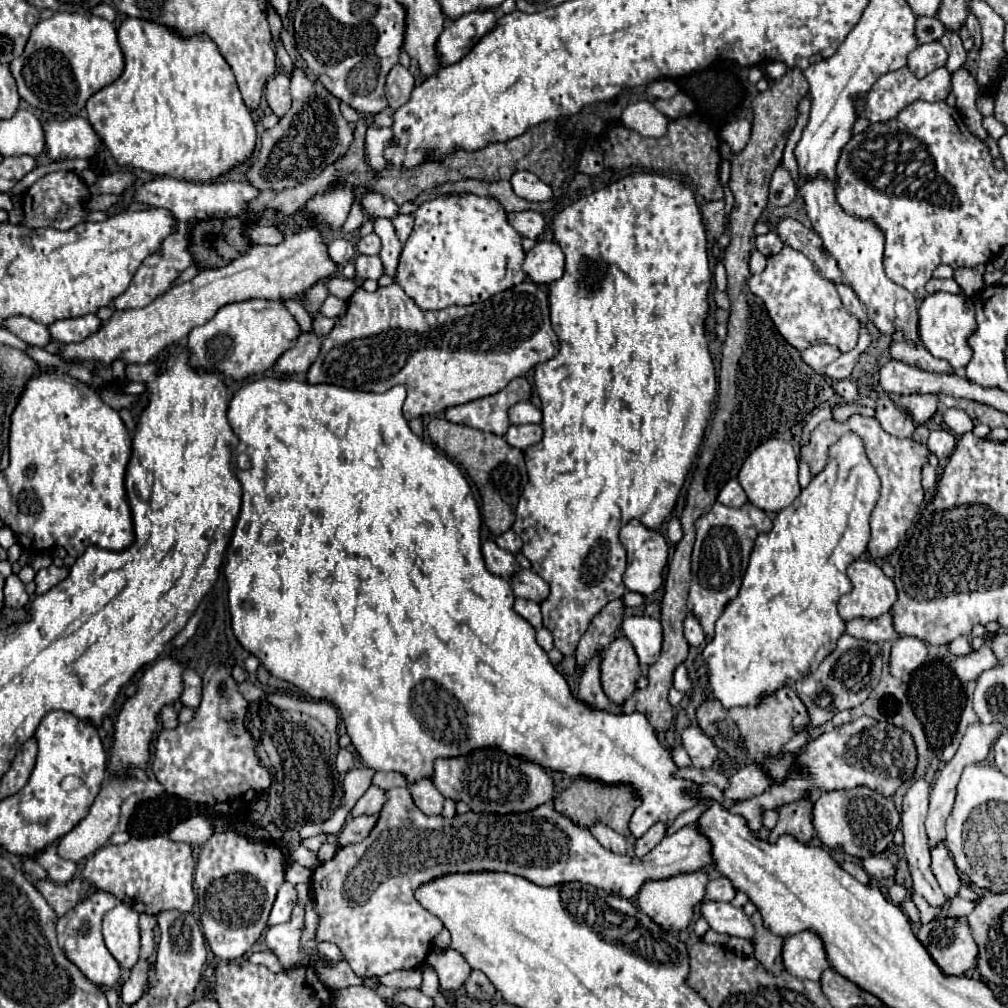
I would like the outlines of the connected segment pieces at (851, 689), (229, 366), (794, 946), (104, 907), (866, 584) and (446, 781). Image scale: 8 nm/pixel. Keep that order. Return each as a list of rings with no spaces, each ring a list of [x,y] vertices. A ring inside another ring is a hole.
[[[842,634],[836,650],[824,658],[818,670],[796,682],[796,692],[808,710],[810,726],[822,726],[828,720],[832,720],[836,712],[860,706],[878,684],[880,670],[882,670],[882,654],[878,644]]]
[[[254,298],[254,300],[234,302],[234,304],[222,306],[210,322],[206,322],[204,326],[198,326],[190,332],[190,336],[188,336],[188,348],[192,352],[190,362],[196,368],[216,370],[216,372],[222,372],[224,376],[232,376],[234,380],[244,380],[252,374],[262,374],[268,368],[272,368],[276,364],[276,360],[296,344],[298,336],[300,336],[300,328],[296,324],[294,316],[284,306],[284,300]]]
[[[804,930],[794,936],[788,936],[782,950],[784,966],[796,978],[820,980],[822,972],[832,968],[822,938],[818,934]]]
[[[96,892],[86,902],[74,906],[58,920],[58,944],[64,950],[64,954],[84,972],[88,980],[94,984],[100,984],[102,988],[114,986],[120,978],[120,964],[114,960],[114,956],[108,952],[104,938],[102,938],[102,918],[106,912],[110,912],[118,904],[118,898],[108,892]]]
[[[854,560],[848,566],[848,578],[854,588],[838,602],[838,612],[846,622],[852,618],[878,618],[894,606],[896,586],[874,560]]]
[[[476,748],[464,756],[436,758],[432,782],[444,798],[452,798],[454,802],[464,800],[472,812],[526,812],[554,798],[552,778],[540,764],[506,754],[500,748]]]

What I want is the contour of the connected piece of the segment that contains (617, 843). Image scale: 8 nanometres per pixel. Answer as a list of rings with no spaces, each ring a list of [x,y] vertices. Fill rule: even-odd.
[[[594,822],[588,830],[592,832],[592,836],[594,836],[604,848],[608,848],[608,850],[612,850],[612,852],[616,852],[616,854],[626,854],[626,840],[624,840],[618,832],[614,832],[610,826],[606,826],[606,824],[602,824],[602,822]]]

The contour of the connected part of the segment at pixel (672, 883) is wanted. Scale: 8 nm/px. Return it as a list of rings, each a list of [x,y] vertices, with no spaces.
[[[702,870],[690,874],[676,874],[674,878],[664,878],[664,880],[650,880],[642,886],[638,894],[638,908],[652,922],[658,922],[658,926],[662,926],[664,930],[670,930],[672,934],[680,934],[690,926],[696,906],[700,906],[706,900],[706,882],[708,882],[708,874]]]

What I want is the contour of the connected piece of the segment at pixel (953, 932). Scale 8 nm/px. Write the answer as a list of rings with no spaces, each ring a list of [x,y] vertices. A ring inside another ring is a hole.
[[[950,918],[932,920],[916,932],[916,938],[926,946],[928,954],[946,976],[962,976],[976,966],[978,948],[968,924]]]

